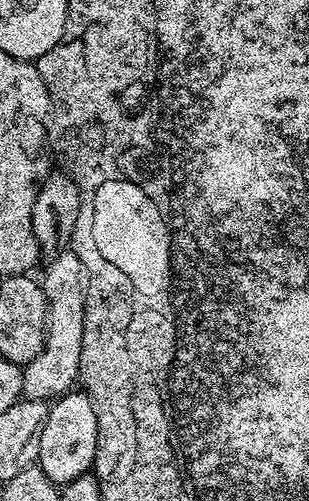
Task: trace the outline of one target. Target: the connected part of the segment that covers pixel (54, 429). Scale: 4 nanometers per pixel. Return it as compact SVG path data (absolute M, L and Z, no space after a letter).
M71 392L49 403L48 420L40 432L40 452L36 465L56 484L65 484L91 473L98 443L96 412L90 397L84 392Z

